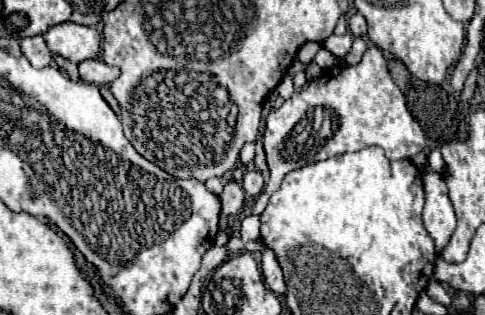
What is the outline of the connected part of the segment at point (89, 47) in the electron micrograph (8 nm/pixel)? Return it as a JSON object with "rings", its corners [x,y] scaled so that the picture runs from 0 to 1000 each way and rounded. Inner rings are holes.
{"rings":[[[126,73],[126,79],[105,86],[89,117],[93,117],[97,149],[109,168],[151,200],[196,187],[204,175],[208,111],[196,86],[159,79],[159,73]]]}

